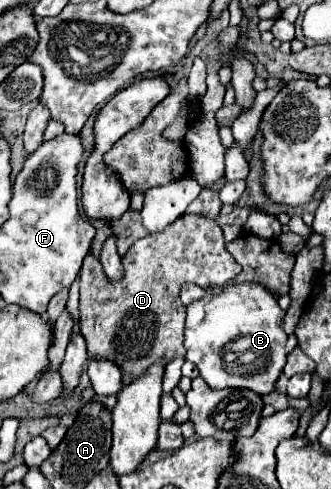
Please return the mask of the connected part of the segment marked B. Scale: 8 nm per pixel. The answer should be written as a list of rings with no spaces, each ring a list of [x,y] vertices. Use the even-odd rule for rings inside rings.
[[[256,283],[228,285],[218,295],[206,295],[188,305],[184,347],[210,389],[250,389],[258,395],[274,391],[286,365],[284,311],[276,297]]]

